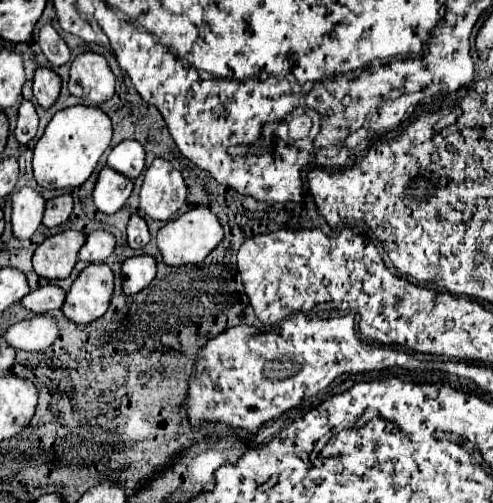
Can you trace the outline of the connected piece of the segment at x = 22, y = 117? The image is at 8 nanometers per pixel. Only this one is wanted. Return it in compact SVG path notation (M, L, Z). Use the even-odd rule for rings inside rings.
M24 100L20 104L20 110L18 110L18 124L16 124L16 140L20 144L26 144L28 140L32 140L36 136L36 130L38 130L38 114L34 110L34 104L30 100Z

